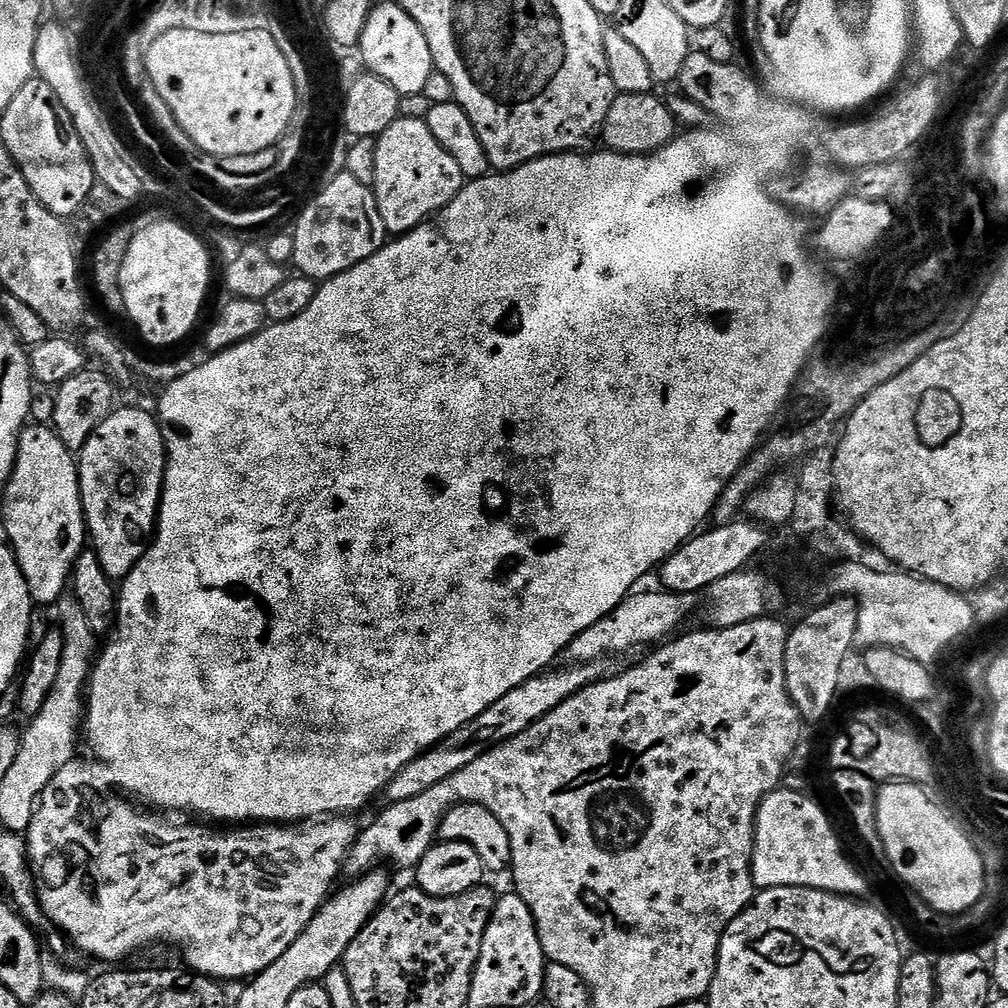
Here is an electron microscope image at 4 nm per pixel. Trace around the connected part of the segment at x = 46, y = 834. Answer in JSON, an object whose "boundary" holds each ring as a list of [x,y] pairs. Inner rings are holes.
{"boundary":[[[75,758],[68,765],[58,770],[54,778],[51,778],[49,784],[46,785],[44,792],[39,796],[39,801],[36,805],[32,821],[26,831],[26,839],[28,841],[28,862],[32,869],[32,875],[36,877],[36,896],[40,899],[40,908],[44,911],[45,921],[47,921],[49,925],[52,923],[53,926],[56,927],[53,929],[59,930],[63,933],[63,935],[67,937],[71,943],[73,940],[73,942],[76,943],[86,955],[97,956],[100,960],[124,960],[131,954],[131,952],[136,952],[139,948],[148,948],[151,944],[173,944],[176,948],[188,948],[187,967],[199,975],[210,976],[217,982],[240,982],[244,980],[243,976],[245,976],[245,978],[251,978],[255,976],[256,973],[269,968],[274,962],[278,962],[278,958],[282,958],[282,954],[286,954],[286,950],[290,950],[290,946],[294,943],[294,941],[296,941],[298,934],[302,934],[302,930],[306,930],[306,926],[314,918],[316,911],[323,906],[325,900],[329,899],[330,893],[333,891],[332,883],[335,882],[336,875],[338,877],[341,875],[344,860],[348,856],[348,849],[351,848],[352,843],[355,842],[358,835],[358,827],[356,828],[355,822],[352,821],[355,819],[348,814],[337,814],[331,818],[320,818],[315,822],[293,822],[291,824],[265,824],[263,822],[256,822],[251,826],[232,826],[227,830],[220,830],[224,832],[215,832],[215,830],[212,829],[215,827],[212,826],[204,826],[208,828],[199,828],[196,824],[171,824],[168,820],[159,820],[159,818],[156,817],[159,815],[157,815],[155,811],[144,810],[148,812],[139,812],[139,810],[135,808],[137,805],[128,798],[120,798],[124,800],[106,801],[100,808],[100,816],[96,816],[96,792],[90,785],[87,784],[86,781],[84,781],[84,775],[87,774],[88,768],[84,764],[79,764],[79,762],[80,760]]]}

